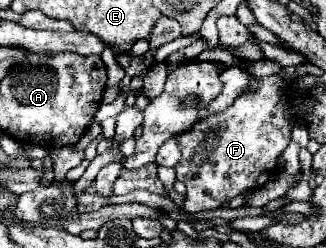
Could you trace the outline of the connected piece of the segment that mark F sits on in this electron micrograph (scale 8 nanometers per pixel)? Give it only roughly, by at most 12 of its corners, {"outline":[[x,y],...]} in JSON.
{"outline":[[279,76],[179,136],[185,212],[277,172],[293,120]]}

